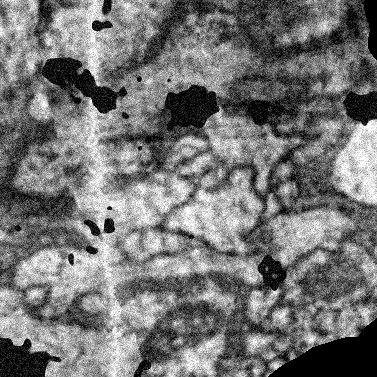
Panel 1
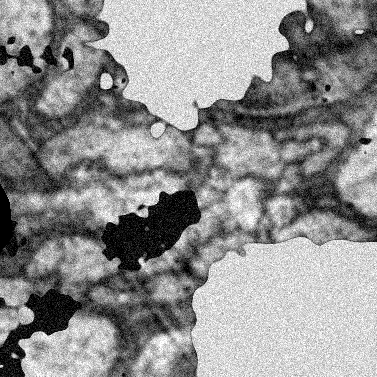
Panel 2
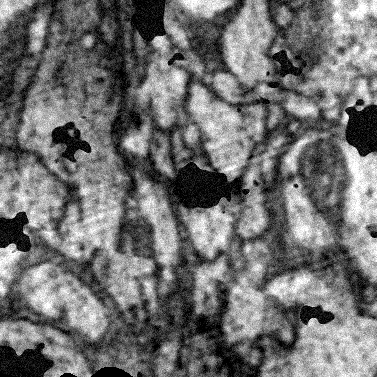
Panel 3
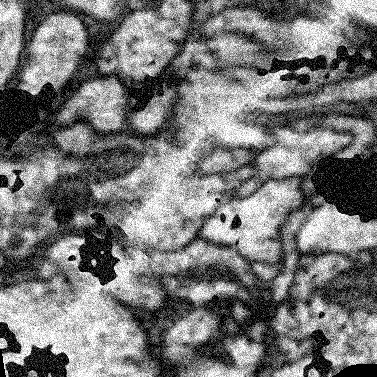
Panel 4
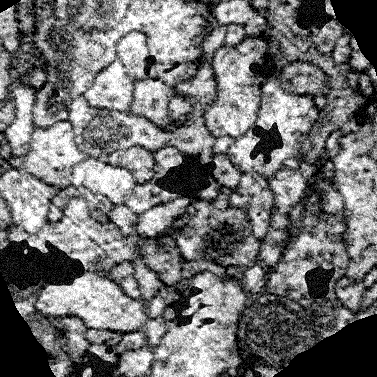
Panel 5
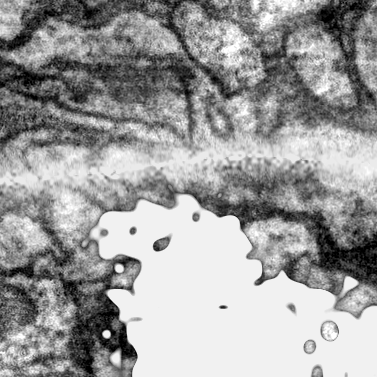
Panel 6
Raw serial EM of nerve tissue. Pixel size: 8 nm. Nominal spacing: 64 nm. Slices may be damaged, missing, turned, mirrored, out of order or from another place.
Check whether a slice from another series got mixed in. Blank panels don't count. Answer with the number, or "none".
5

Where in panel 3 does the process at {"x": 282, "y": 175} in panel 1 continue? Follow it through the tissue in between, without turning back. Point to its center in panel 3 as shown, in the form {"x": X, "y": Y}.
{"x": 191, "y": 61}

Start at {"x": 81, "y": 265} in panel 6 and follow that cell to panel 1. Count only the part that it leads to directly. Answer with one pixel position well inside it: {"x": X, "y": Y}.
{"x": 222, "y": 218}

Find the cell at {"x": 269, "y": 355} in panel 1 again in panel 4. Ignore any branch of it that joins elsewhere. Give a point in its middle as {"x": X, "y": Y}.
{"x": 295, "y": 350}

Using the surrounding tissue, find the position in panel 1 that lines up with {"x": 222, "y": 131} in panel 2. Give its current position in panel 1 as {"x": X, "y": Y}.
{"x": 226, "y": 121}

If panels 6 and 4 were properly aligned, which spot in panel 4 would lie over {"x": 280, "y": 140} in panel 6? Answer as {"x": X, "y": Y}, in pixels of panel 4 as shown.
{"x": 92, "y": 129}

